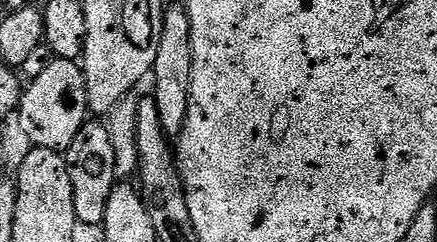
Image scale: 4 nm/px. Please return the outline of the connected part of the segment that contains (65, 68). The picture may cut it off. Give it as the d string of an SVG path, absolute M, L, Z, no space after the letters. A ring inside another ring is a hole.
M56 57L49 67L29 81L22 90L17 118L19 129L31 140L37 149L58 149L65 151L73 143L77 131L89 119L87 107L87 80L79 61Z

